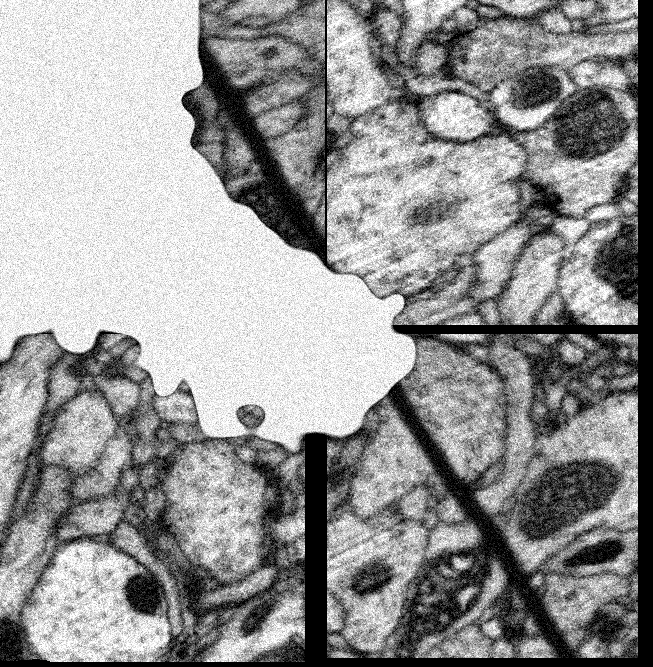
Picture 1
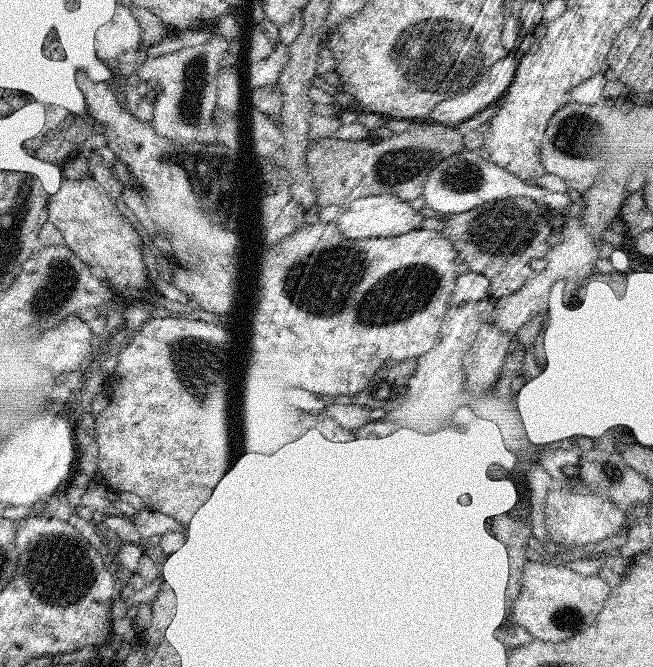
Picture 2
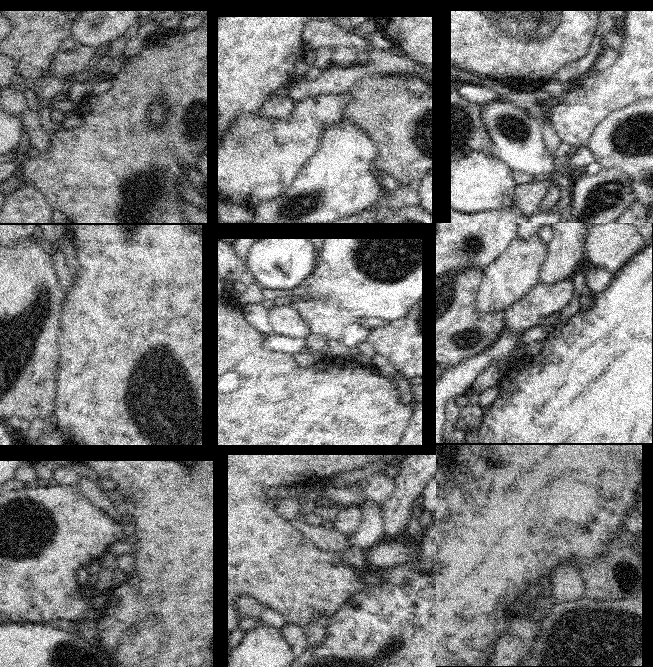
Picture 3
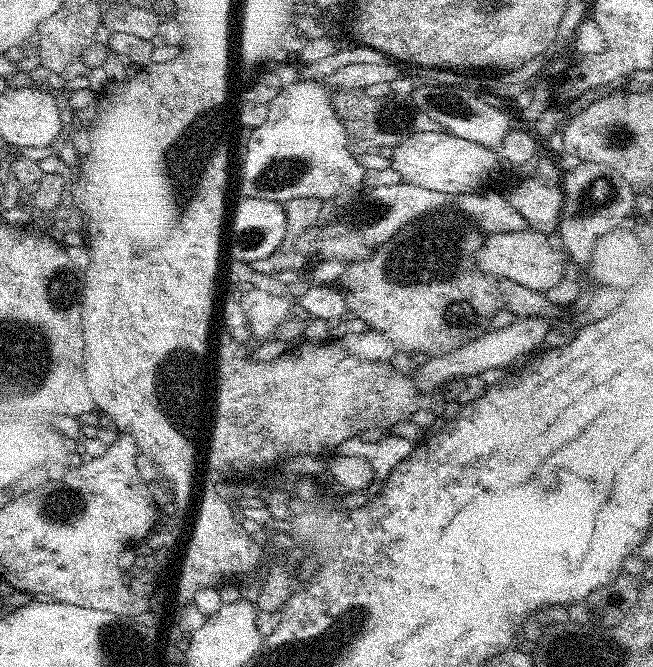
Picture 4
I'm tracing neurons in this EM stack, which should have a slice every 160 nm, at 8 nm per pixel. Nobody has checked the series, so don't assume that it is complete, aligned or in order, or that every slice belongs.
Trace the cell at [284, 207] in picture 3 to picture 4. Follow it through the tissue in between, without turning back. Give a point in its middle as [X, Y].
[297, 154]

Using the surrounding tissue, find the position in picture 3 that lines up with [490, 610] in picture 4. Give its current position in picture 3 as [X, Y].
[511, 609]

